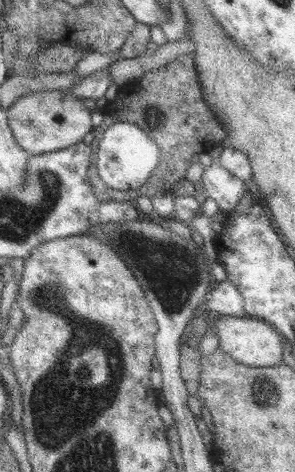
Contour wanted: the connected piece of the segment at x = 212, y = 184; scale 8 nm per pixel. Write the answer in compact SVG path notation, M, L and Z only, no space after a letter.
M217 163L204 167L200 180L206 196L216 202L218 209L227 213L244 196L246 189L242 182Z

